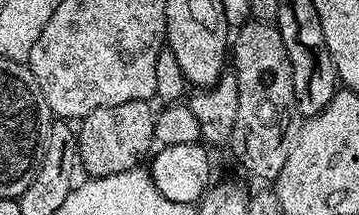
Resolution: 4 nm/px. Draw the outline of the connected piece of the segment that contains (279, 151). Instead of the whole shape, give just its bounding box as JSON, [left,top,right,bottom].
[228,19,303,182]

